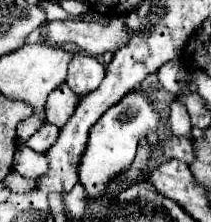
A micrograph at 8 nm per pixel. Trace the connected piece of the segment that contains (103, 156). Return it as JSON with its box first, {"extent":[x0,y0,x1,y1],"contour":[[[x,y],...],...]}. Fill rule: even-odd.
{"extent":[78,90,160,198],"contour":[[[132,90],[102,114],[102,118],[90,130],[88,146],[82,156],[82,164],[78,168],[80,182],[90,198],[102,196],[106,192],[110,176],[116,176],[118,172],[126,170],[132,164],[140,140],[146,138],[148,132],[156,132],[158,124],[160,114],[150,100],[150,90]]]}

